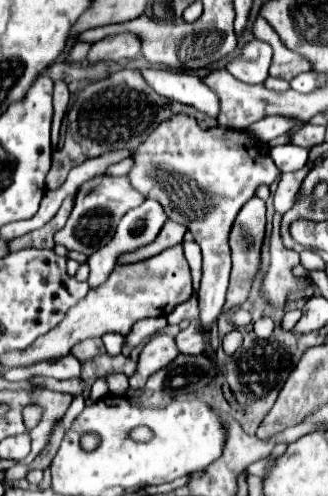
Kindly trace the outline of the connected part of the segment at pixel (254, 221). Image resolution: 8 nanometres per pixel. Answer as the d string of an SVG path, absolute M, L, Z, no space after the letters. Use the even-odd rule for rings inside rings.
M253 197L251 201L247 201L241 207L241 213L237 215L237 219L233 223L233 229L231 229L231 235L229 235L233 269L231 269L231 283L229 283L229 291L227 291L225 311L237 307L239 303L243 303L247 299L251 279L253 279L257 267L259 267L259 253L261 253L263 235L265 235L265 201L261 201L259 197Z

